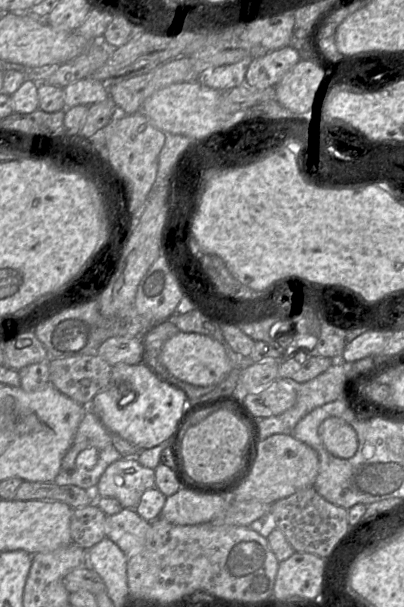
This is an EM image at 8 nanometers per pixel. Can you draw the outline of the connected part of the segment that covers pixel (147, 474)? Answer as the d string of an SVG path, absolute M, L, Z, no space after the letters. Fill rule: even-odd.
M120 458L110 464L95 488L95 501L97 497L108 497L117 499L123 508L136 510L142 494L155 487L154 469L142 466L137 458Z

